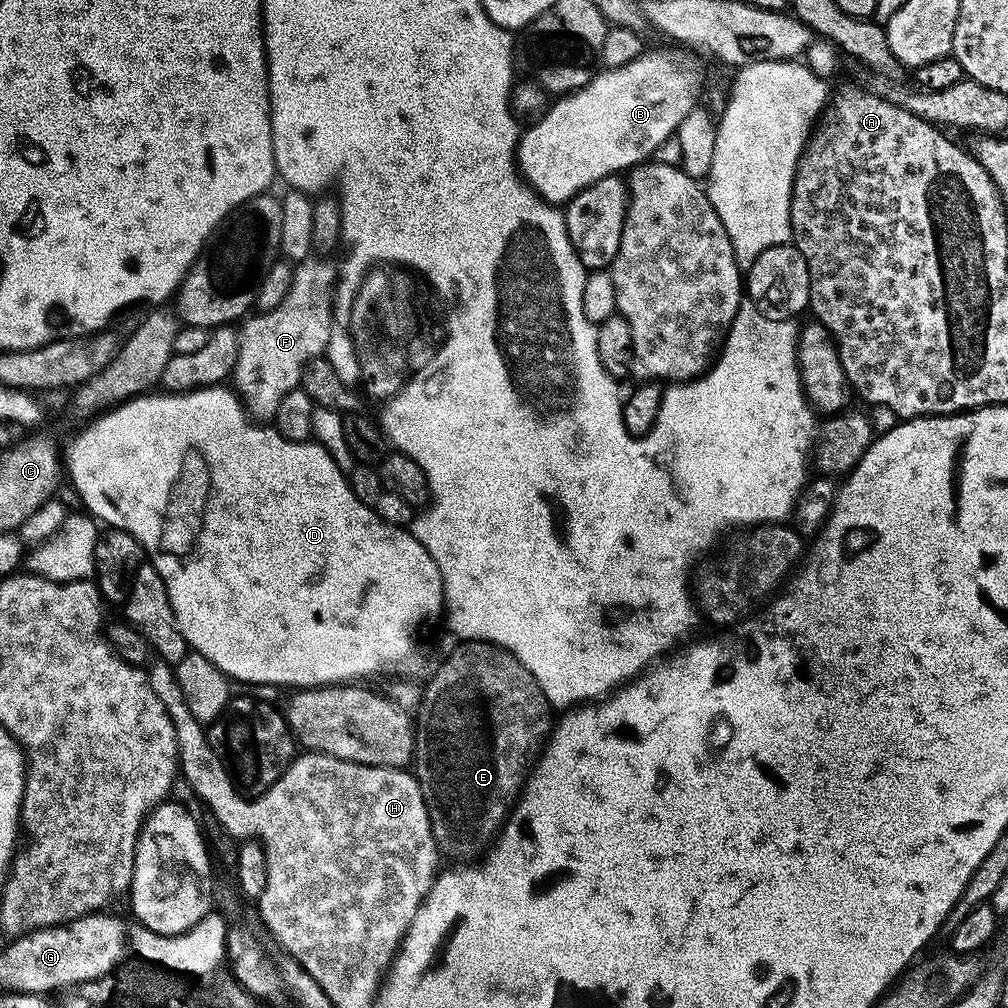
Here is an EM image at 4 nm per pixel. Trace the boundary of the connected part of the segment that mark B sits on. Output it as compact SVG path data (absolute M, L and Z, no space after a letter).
M645 50L634 62L621 68L600 70L591 82L577 92L561 95L560 100L549 107L542 119L523 133L516 150L518 171L526 183L543 200L557 206L567 205L573 196L598 182L603 176L623 173L643 164L662 146L673 139L680 128L682 118L701 103L700 91L704 88L704 76L692 69L690 61L680 52L652 52Z

